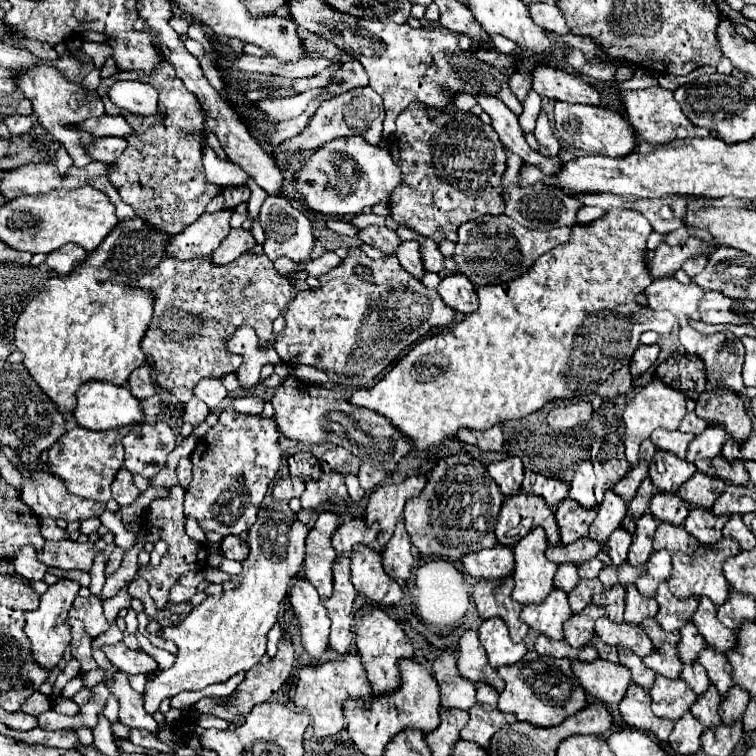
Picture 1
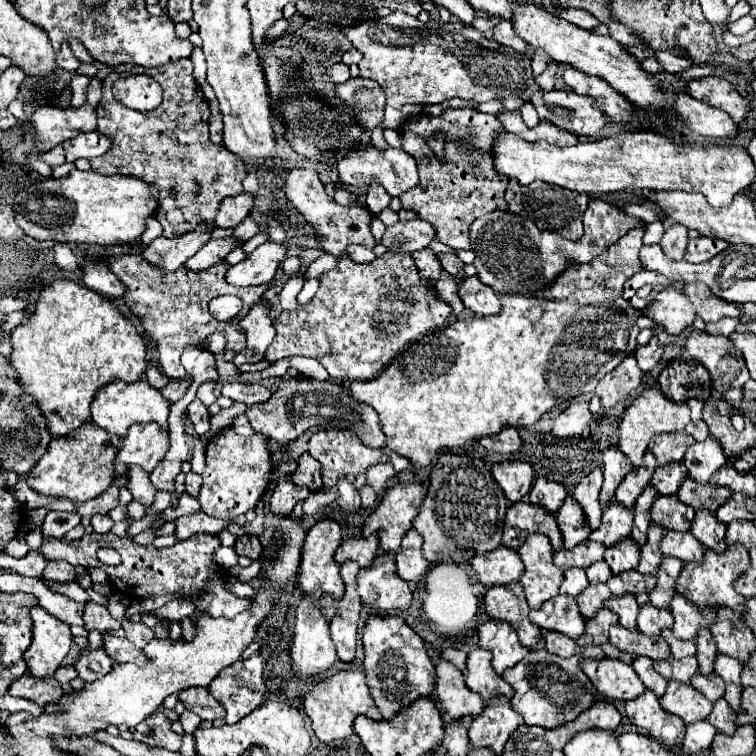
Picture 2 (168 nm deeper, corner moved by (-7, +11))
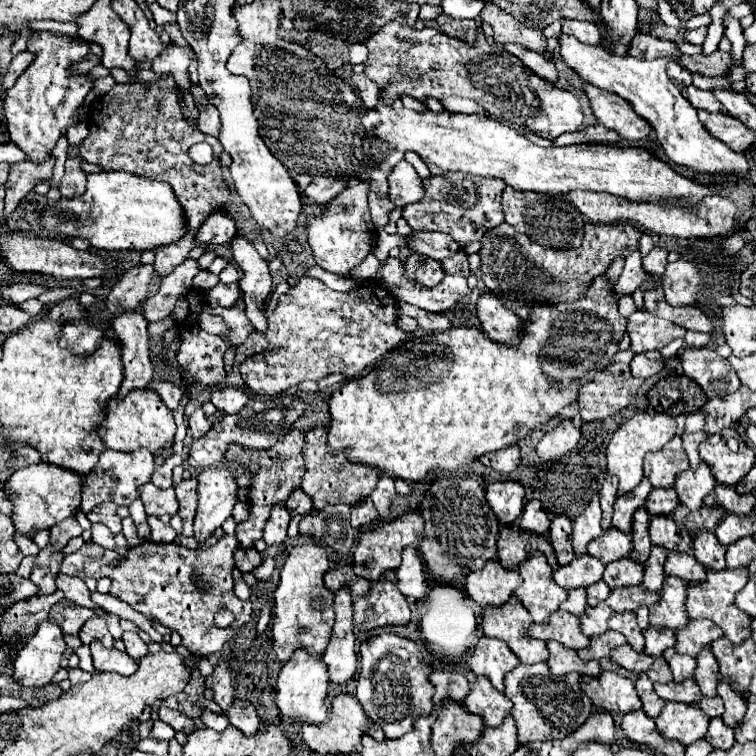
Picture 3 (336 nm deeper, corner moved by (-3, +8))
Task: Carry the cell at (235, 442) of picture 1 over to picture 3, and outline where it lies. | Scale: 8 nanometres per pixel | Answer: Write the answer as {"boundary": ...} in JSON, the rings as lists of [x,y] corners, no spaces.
{"boundary":[[[228,466],[222,468],[206,468],[202,470],[198,476],[198,512],[196,512],[196,520],[194,520],[194,536],[196,540],[204,542],[216,528],[220,528],[224,524],[224,520],[228,520],[232,516],[232,508],[238,504],[238,484],[236,484],[236,474],[234,470],[230,470]]]}

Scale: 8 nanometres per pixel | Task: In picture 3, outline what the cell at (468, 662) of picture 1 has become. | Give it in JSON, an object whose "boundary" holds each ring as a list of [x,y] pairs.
{"boundary":[[[476,676],[470,684],[468,696],[464,698],[464,706],[468,708],[468,712],[482,716],[484,724],[498,726],[502,718],[510,712],[512,702],[504,692],[492,688],[492,684],[484,680],[484,676]]]}

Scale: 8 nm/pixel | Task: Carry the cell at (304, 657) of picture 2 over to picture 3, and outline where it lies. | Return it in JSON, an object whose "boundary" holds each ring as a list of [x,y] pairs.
{"boundary":[[[298,648],[296,654],[282,666],[278,674],[278,686],[276,686],[276,704],[282,712],[282,716],[288,716],[296,722],[308,722],[308,724],[324,724],[328,720],[328,708],[324,704],[326,690],[328,690],[328,666],[324,664],[322,656],[308,654],[308,650]]]}

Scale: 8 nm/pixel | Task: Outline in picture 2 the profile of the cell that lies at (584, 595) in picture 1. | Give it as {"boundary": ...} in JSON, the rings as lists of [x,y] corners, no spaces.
{"boundary":[[[588,585],[580,597],[578,597],[578,607],[584,619],[592,619],[596,617],[596,613],[604,607],[604,601],[612,599],[612,593],[608,589],[608,585]]]}

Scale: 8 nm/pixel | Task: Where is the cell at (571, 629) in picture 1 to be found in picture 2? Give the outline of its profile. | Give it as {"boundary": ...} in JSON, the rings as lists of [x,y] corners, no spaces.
{"boundary":[[[602,609],[596,619],[586,621],[586,633],[582,637],[578,637],[576,641],[582,647],[584,645],[602,645],[608,641],[608,629],[616,623],[618,623],[616,613],[612,613],[610,609]]]}

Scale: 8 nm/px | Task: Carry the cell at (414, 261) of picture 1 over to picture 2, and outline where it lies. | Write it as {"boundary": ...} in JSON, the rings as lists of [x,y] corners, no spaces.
{"boundary":[[[430,249],[416,251],[416,253],[412,253],[412,257],[414,257],[414,263],[416,263],[420,275],[422,275],[426,281],[432,281],[432,283],[438,281],[440,273],[442,273],[442,265],[440,265],[438,257],[436,257]]]}

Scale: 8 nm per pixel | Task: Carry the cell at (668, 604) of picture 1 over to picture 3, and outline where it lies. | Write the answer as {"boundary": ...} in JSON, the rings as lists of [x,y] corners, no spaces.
{"boundary":[[[690,620],[688,628],[680,628],[680,632],[676,632],[674,648],[678,654],[688,654],[696,658],[696,654],[704,646],[710,646],[718,638],[722,638],[722,630],[710,620]]]}

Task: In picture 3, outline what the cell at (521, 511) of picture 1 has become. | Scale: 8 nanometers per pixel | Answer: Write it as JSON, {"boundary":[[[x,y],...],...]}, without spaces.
{"boundary":[[[518,524],[504,526],[498,534],[498,558],[506,568],[516,568],[536,550],[548,558],[548,564],[554,570],[558,568],[554,548],[546,536],[532,536],[528,532],[520,532]]]}

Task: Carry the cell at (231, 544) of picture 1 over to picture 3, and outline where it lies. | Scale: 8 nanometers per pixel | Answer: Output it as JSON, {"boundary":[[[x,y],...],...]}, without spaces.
{"boundary":[[[238,548],[234,552],[234,560],[236,560],[236,568],[240,572],[252,572],[262,562],[260,552],[256,548]]]}

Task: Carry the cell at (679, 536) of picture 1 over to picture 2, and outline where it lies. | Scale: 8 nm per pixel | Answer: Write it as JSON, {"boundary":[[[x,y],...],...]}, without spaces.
{"boundary":[[[666,533],[660,545],[666,557],[676,557],[682,563],[700,563],[704,557],[704,545],[692,537],[692,533]]]}

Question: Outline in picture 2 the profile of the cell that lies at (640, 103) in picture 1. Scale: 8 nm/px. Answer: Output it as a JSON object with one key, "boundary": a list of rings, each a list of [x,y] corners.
{"boundary":[[[688,93],[676,95],[674,111],[690,127],[692,133],[698,133],[702,137],[728,139],[728,137],[738,135],[738,125],[730,119],[728,113],[714,109],[706,103],[700,103],[700,101],[692,99]]]}

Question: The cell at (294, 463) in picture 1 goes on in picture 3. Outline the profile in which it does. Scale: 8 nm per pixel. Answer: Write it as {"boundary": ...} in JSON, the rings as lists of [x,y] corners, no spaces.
{"boundary":[[[298,488],[296,492],[292,492],[292,496],[286,500],[286,508],[290,510],[292,516],[300,514],[300,516],[306,516],[312,512],[312,498],[302,490]]]}

